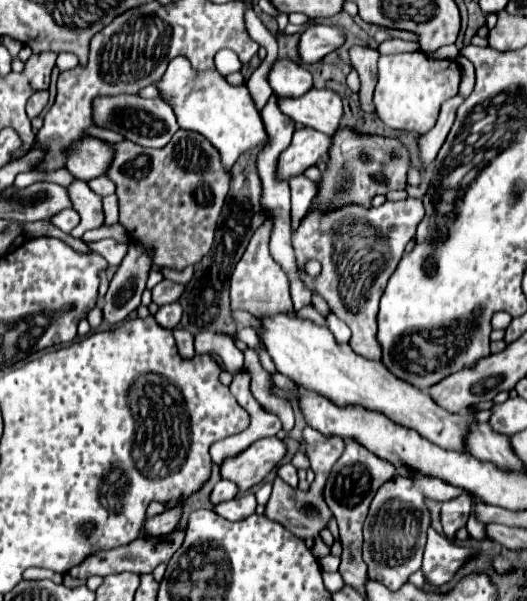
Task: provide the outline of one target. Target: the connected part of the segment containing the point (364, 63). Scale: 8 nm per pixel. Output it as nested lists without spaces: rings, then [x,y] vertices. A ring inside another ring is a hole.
[[[354,45],[350,49],[350,61],[352,67],[358,71],[362,87],[360,87],[360,103],[362,109],[372,113],[374,111],[374,103],[372,103],[372,89],[376,87],[376,63],[378,63],[380,51],[372,49],[372,47],[362,47],[362,45]]]

